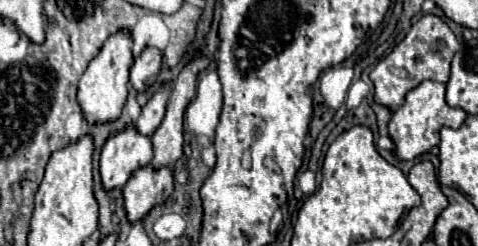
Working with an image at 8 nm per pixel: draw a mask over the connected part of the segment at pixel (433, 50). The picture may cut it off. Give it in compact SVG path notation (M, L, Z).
M423 16L411 26L405 40L397 44L395 50L371 70L369 78L375 84L375 102L395 110L405 102L405 94L419 86L423 80L447 82L453 54L459 48L461 44L457 42L453 30L439 16Z

